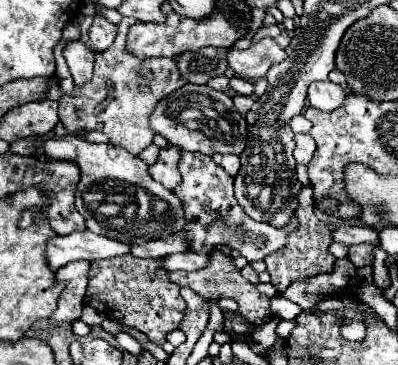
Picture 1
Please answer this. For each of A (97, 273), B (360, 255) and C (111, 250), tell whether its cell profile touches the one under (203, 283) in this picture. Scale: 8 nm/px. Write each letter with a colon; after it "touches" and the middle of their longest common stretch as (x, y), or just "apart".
A: touches (171, 280)
B: apart
C: apart

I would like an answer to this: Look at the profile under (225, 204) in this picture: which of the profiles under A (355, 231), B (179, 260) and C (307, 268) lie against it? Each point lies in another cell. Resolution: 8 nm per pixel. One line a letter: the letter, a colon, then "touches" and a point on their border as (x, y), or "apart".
A: apart
B: touches (199, 252)
C: touches (280, 247)

